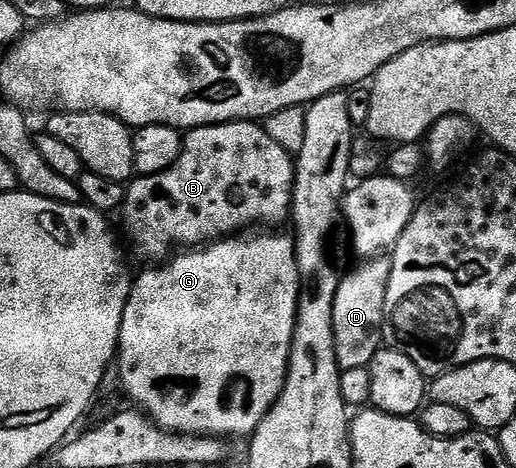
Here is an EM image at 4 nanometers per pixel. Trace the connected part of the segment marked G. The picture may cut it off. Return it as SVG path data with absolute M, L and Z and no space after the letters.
M239 232L197 248L183 249L178 252L182 254L175 253L173 257L161 264L151 265L154 266L151 270L146 270L139 278L135 277L133 279L130 295L124 308L122 323L120 324L116 370L118 366L118 378L122 381L127 396L135 402L131 403L164 430L171 430L174 434L197 434L199 436L213 436L223 440L231 440L230 438L246 440L253 434L254 429L260 424L260 420L264 420L266 413L273 408L282 391L283 384L286 382L290 344L296 326L296 316L298 315L300 279L298 265L294 259L294 239L289 233L254 233L258 232Z

